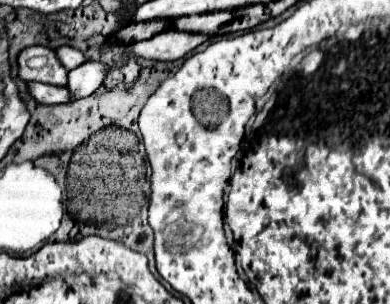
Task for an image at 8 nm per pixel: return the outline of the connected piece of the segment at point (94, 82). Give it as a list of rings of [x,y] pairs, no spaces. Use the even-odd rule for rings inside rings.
[[[85,62],[79,68],[71,70],[69,84],[67,84],[71,98],[77,100],[93,94],[103,84],[107,72],[109,72],[109,66],[103,62]]]

